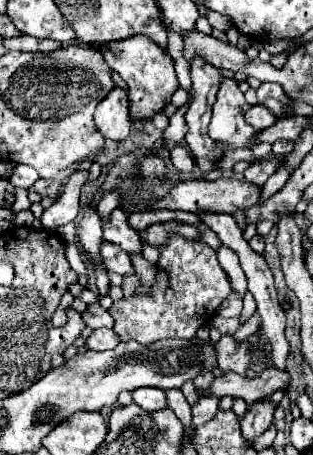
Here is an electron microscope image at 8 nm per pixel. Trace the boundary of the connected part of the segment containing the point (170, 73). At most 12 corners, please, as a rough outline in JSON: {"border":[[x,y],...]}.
{"border":[[149,37],[101,45],[145,121],[179,87],[173,57]]}

